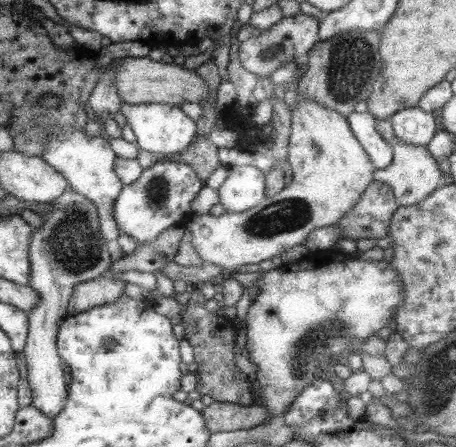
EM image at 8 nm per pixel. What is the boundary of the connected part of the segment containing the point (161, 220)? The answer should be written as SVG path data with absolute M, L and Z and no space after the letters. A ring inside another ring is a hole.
M158 161L143 169L140 178L125 185L116 200L116 220L121 234L130 235L140 245L163 235L168 228L183 226L192 217L190 203L200 190L202 180L184 162Z

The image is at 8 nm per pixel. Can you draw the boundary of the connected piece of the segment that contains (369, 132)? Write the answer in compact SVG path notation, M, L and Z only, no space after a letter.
M368 111L362 114L352 112L347 116L347 121L354 136L359 140L363 149L366 150L371 161L374 162L375 168L388 168L393 164L393 149L376 131L376 120Z

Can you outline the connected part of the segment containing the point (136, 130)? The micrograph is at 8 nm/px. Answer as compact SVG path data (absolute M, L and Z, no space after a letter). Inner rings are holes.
M122 102L122 114L127 124L136 136L135 144L143 151L152 154L171 155L186 150L186 146L196 136L196 122L188 118L184 112L175 105L169 104L135 104Z

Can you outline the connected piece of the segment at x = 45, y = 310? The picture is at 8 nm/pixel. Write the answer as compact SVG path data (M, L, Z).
M72 188L64 191L60 198L50 201L52 209L41 214L43 226L31 233L31 278L27 286L36 290L38 302L34 309L27 309L28 334L24 347L28 365L28 383L32 389L32 405L44 415L53 419L66 406L66 378L64 378L63 357L56 352L58 324L66 316L66 304L76 284L106 276L111 268L112 258L107 241L101 236L100 213L96 204Z

